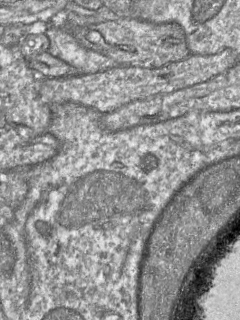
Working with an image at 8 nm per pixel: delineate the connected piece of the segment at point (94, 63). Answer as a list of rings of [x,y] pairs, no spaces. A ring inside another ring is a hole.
[[[52,21],[43,25],[42,28],[50,41],[48,53],[68,63],[74,68],[77,74],[93,74],[119,66],[112,58],[82,46],[68,29],[58,27]]]

